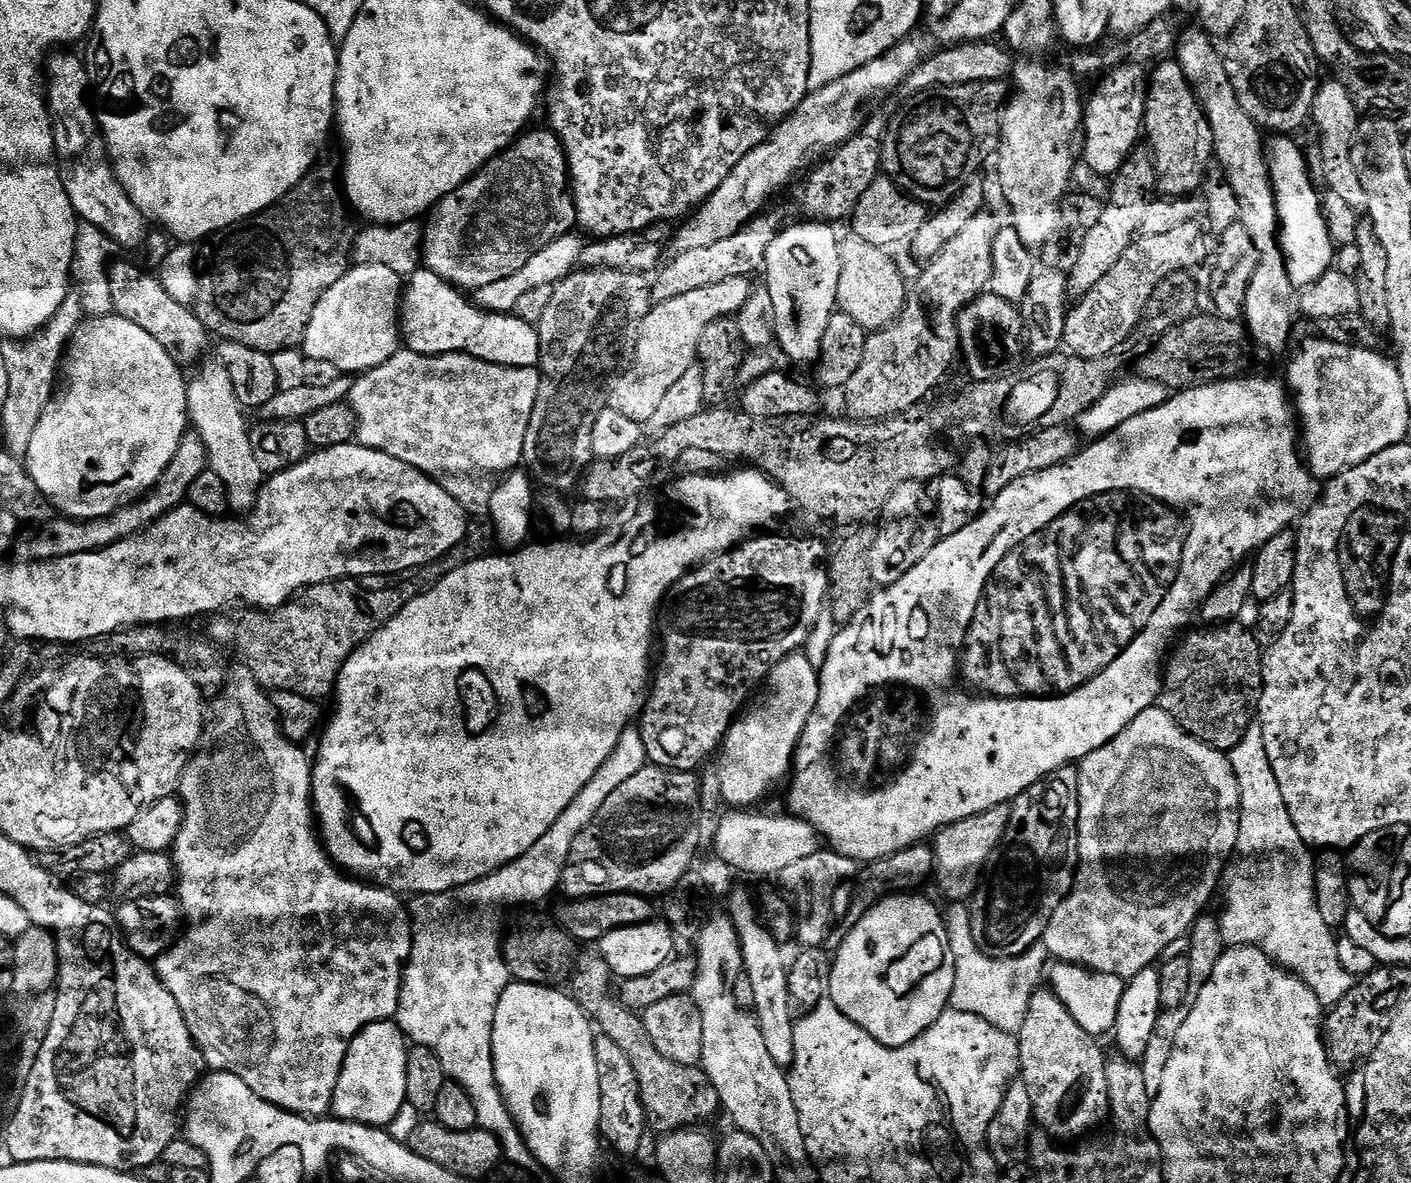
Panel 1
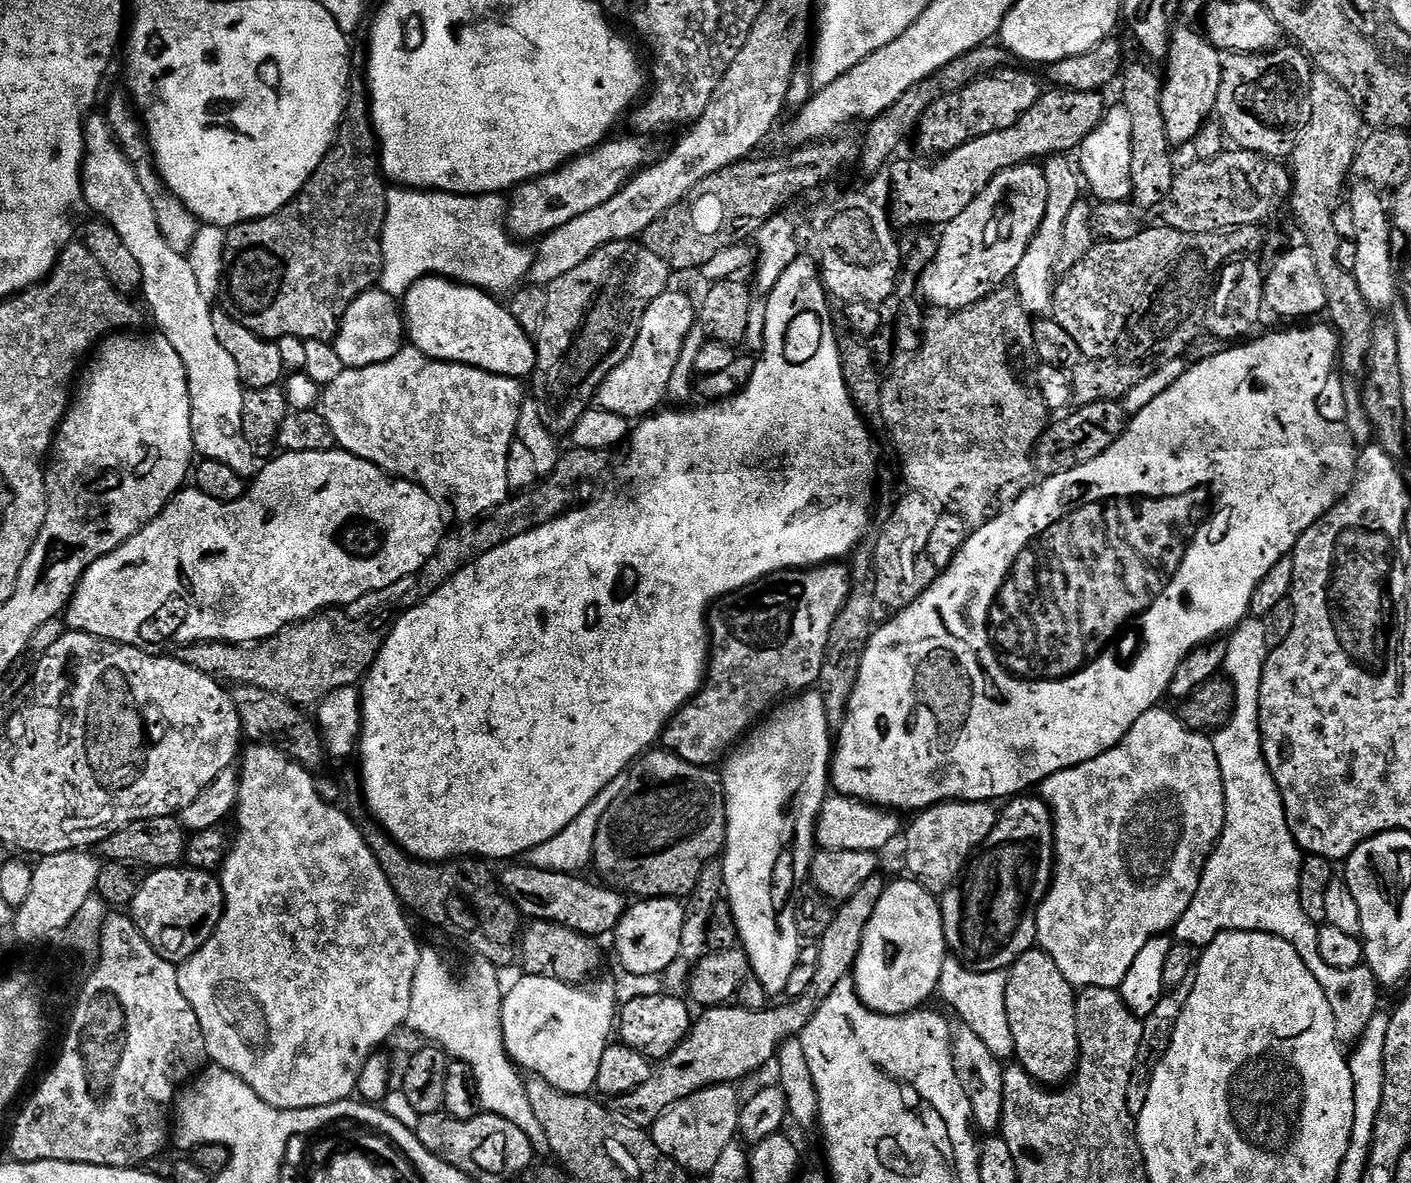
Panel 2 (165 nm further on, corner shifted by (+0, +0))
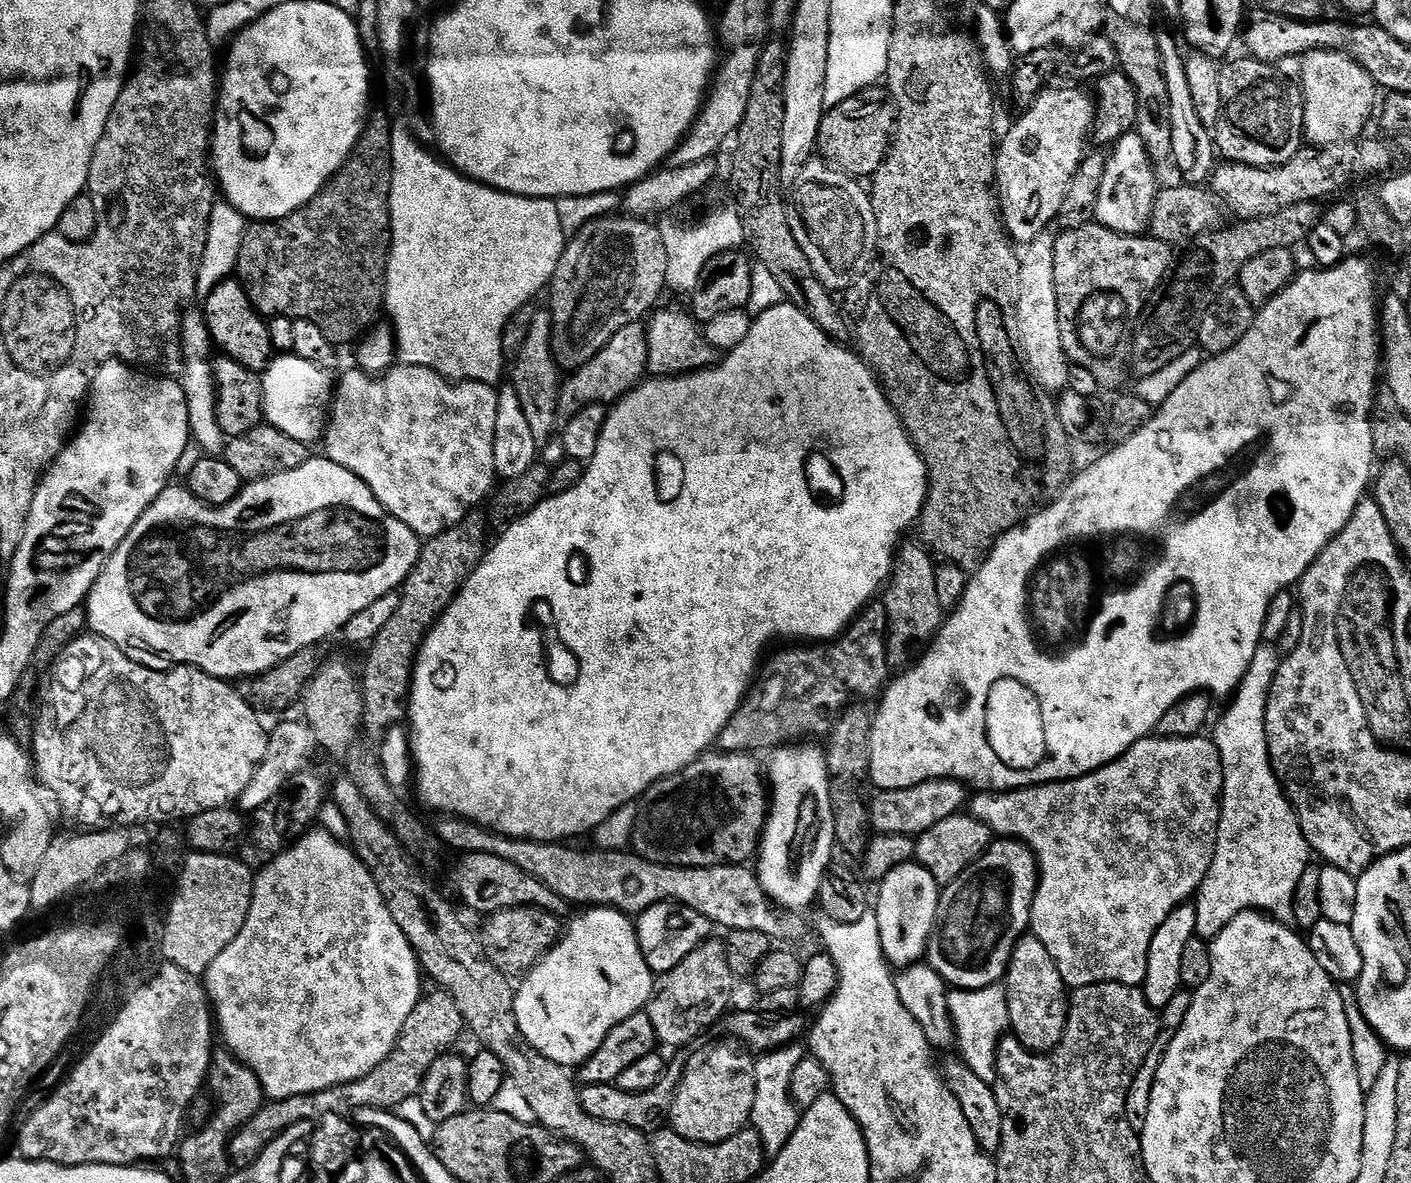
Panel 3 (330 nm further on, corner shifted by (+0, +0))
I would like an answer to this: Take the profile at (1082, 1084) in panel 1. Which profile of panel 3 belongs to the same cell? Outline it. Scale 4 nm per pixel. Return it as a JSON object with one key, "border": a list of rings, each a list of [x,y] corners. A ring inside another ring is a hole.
{"border":[[[1021,935],[1008,959],[1008,970],[1002,981],[1008,999],[1008,1022],[1017,1040],[1033,1054],[1047,1054],[1059,1044],[1068,1021],[1066,985],[1054,958],[1038,937]]]}

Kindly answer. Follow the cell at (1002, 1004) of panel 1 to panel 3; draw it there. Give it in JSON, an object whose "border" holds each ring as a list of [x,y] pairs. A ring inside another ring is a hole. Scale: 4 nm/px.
{"border":[[[1003,983],[991,984],[978,990],[949,991],[948,1017],[952,1020],[955,1047],[960,1047],[960,1052],[964,1055],[961,1056],[963,1063],[968,1064],[970,1070],[982,1078],[982,1082],[995,1085],[996,1043],[1001,1033],[1009,1027],[1008,999]]]}

